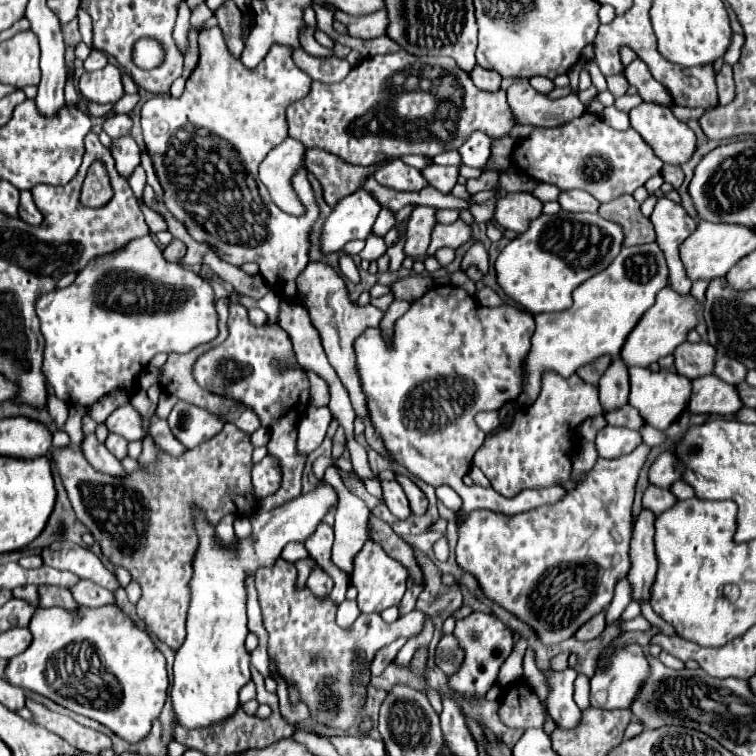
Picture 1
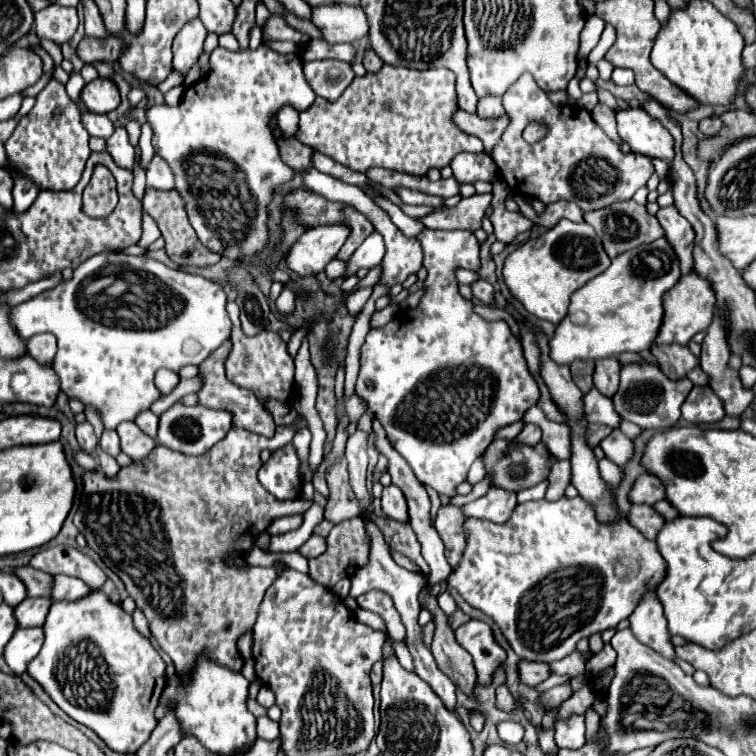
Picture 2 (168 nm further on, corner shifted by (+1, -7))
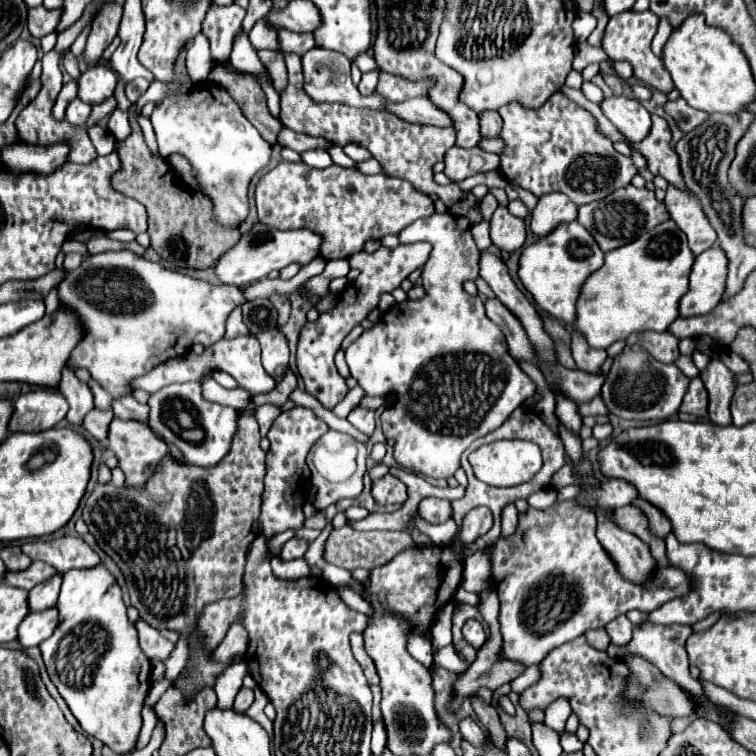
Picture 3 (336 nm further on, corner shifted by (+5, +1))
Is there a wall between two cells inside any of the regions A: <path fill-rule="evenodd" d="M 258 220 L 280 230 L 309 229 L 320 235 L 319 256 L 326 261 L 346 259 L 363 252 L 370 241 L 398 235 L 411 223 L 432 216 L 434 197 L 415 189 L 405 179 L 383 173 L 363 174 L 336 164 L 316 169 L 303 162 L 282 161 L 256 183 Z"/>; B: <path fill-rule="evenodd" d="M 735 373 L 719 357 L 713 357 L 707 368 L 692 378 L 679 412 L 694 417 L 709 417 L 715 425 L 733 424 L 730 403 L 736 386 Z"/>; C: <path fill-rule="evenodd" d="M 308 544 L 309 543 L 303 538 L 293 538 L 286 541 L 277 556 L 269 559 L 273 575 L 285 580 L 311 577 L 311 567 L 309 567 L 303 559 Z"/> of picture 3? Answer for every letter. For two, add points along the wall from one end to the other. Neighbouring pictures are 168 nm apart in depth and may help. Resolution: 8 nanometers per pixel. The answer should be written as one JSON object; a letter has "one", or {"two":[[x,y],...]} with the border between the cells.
{"A":"one","B":{"two":[[699,375],[707,392],[707,415]]},"C":{"two":[[276,557],[284,560],[302,558]]}}

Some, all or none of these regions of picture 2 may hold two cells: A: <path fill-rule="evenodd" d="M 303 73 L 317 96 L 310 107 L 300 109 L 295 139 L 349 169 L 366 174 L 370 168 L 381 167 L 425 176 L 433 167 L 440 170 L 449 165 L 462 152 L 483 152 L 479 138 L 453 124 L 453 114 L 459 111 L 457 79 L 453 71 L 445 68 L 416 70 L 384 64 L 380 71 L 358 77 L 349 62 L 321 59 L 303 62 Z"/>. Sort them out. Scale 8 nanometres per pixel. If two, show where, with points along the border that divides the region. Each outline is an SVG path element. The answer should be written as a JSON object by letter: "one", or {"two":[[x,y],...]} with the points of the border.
{"A":{"two":[[354,75],[351,82],[337,98],[330,100],[324,99],[319,95],[317,96]]}}

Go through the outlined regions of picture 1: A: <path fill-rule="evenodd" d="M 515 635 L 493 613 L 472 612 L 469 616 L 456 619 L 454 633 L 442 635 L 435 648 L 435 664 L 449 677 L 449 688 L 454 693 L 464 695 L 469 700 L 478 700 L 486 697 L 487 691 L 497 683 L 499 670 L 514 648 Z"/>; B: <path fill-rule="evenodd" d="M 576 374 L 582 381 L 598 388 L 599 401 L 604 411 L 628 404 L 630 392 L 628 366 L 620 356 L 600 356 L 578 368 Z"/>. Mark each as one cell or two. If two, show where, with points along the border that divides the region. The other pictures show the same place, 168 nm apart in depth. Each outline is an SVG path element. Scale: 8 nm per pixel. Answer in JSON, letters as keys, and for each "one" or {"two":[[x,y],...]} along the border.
{"A":{"two":[[454,633],[454,637],[464,652],[464,658],[460,667],[449,677]]},"B":{"two":[[612,357],[600,375],[597,386]]}}

